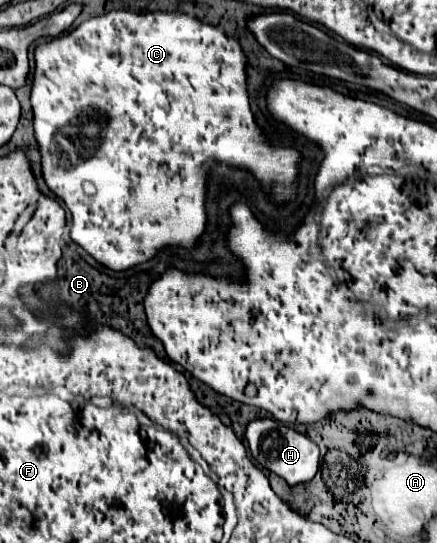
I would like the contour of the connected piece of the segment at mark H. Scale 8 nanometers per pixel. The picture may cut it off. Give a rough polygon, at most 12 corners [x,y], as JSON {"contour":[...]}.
{"contour":[[271,420],[249,422],[251,456],[287,484],[309,482],[319,446]]}

